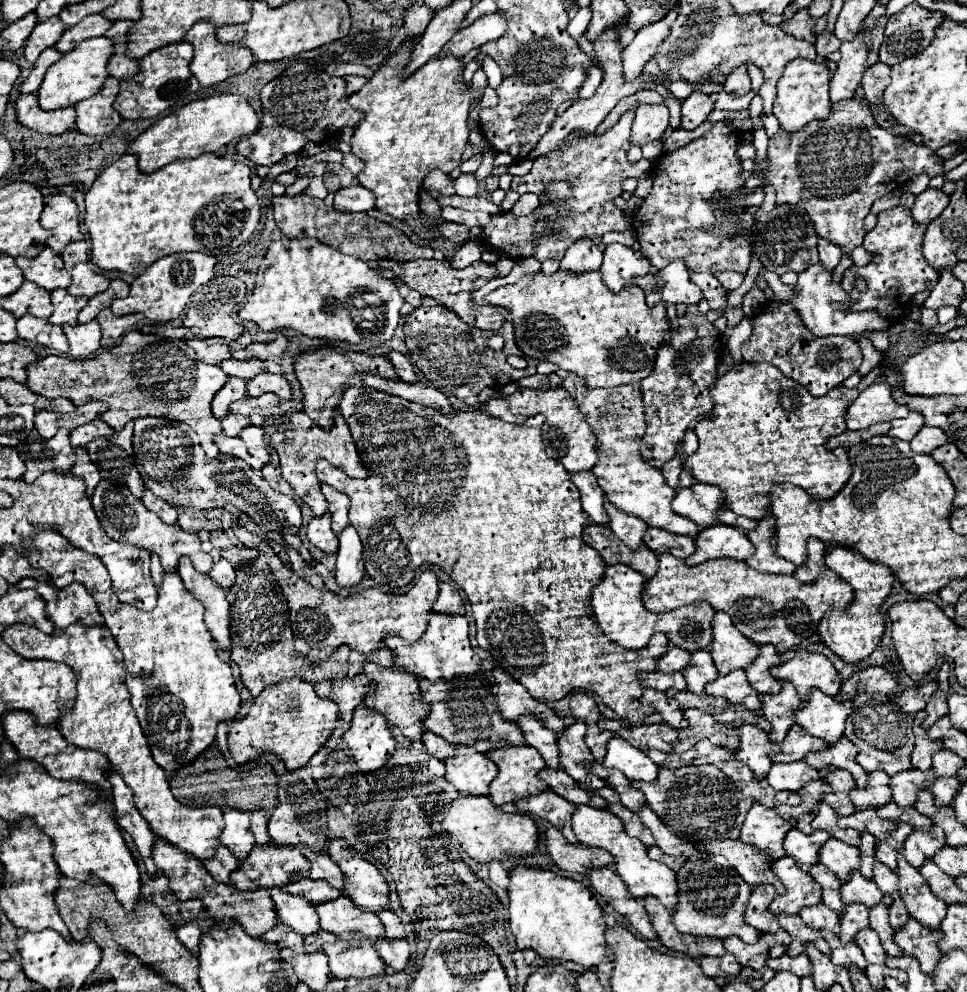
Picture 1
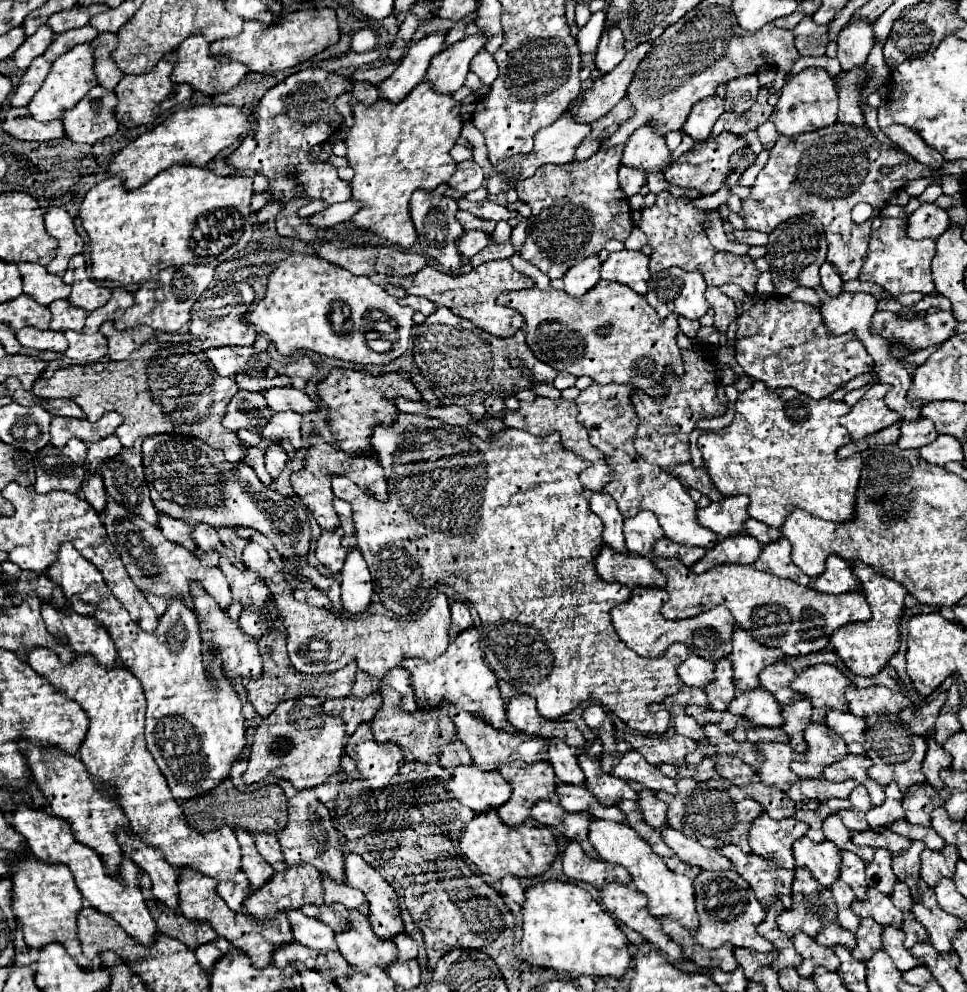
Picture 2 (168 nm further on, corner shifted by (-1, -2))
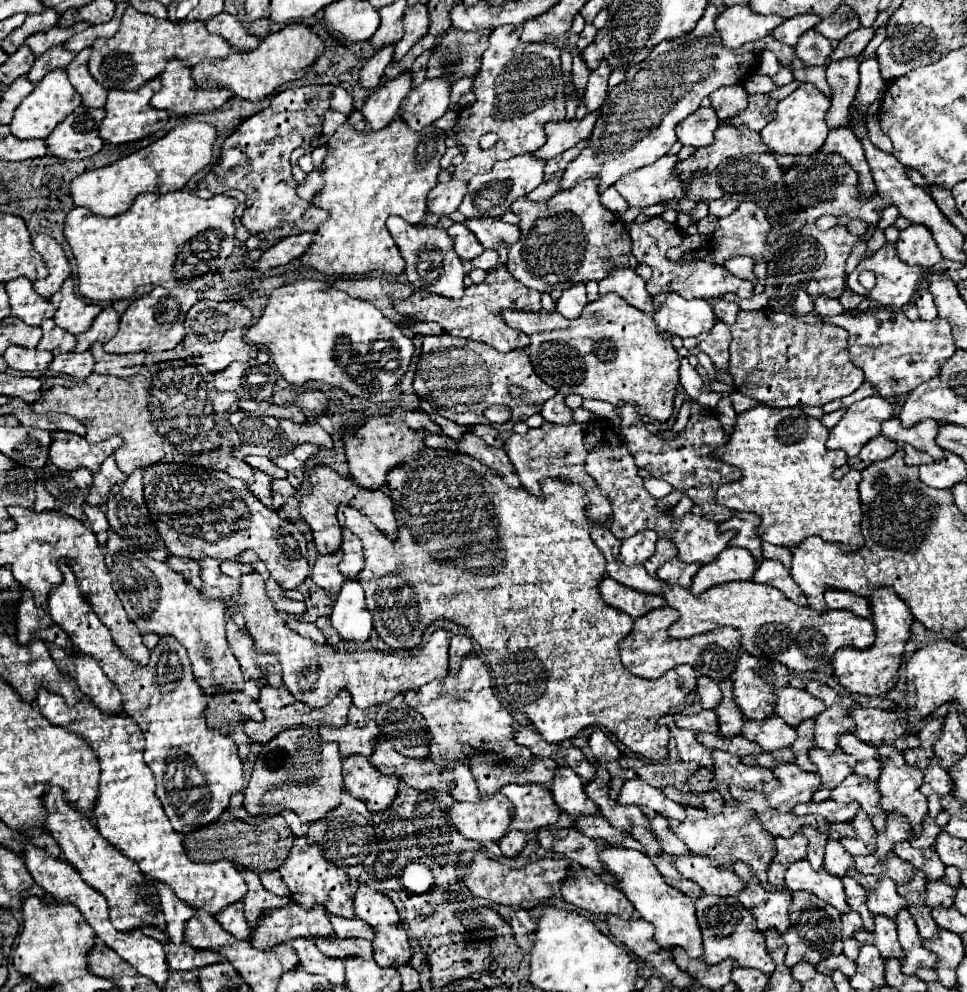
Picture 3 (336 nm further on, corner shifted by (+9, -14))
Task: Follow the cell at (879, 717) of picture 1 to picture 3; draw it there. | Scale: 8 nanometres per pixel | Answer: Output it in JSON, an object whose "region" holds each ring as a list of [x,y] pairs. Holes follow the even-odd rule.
{"region":[[[884,748],[880,750],[880,758],[882,762],[882,770],[880,770],[880,778],[876,780],[878,790],[880,790],[880,808],[890,812],[898,812],[908,816],[910,824],[914,830],[918,830],[918,826],[922,826],[922,818],[928,812],[928,802],[926,796],[920,792],[920,784],[922,784],[922,770],[918,766],[912,766],[904,760],[904,756],[894,750],[894,748]]]}

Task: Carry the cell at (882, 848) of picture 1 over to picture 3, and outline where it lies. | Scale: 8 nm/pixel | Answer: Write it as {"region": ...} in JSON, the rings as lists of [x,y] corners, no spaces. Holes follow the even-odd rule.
{"region":[[[916,870],[912,880],[906,884],[898,884],[896,890],[898,894],[902,894],[902,898],[906,898],[908,902],[918,902],[922,904],[922,886],[926,886],[926,876],[922,874],[922,870]]]}

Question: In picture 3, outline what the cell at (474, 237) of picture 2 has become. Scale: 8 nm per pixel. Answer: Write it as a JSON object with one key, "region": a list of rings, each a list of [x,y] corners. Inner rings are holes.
{"region":[[[484,250],[480,256],[472,258],[472,260],[470,260],[470,264],[472,264],[472,268],[490,270],[490,268],[498,266],[500,262],[498,262],[498,254],[496,254],[496,250]]]}

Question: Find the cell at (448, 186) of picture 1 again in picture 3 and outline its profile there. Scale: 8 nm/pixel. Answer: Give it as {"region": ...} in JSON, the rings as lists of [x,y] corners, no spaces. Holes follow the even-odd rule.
{"region":[[[390,216],[386,222],[402,258],[406,260],[406,276],[414,290],[430,290],[446,298],[462,298],[464,294],[464,264],[454,252],[454,244],[446,230],[428,224],[410,224],[400,216]]]}

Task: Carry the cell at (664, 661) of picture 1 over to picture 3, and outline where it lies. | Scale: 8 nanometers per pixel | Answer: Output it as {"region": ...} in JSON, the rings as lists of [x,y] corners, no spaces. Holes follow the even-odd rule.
{"region":[[[700,676],[696,680],[696,694],[700,698],[700,704],[702,708],[712,708],[712,706],[718,706],[720,698],[722,698],[722,692],[718,688],[718,684],[706,676]]]}

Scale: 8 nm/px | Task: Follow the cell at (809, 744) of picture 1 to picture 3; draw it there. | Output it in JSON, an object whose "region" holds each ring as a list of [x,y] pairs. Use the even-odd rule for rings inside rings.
{"region":[[[812,748],[808,756],[810,756],[812,764],[816,766],[818,776],[822,778],[820,788],[812,796],[818,802],[830,798],[830,790],[836,788],[848,774],[852,774],[854,766],[856,766],[856,758],[850,754],[844,754],[842,750],[826,752],[822,748]]]}

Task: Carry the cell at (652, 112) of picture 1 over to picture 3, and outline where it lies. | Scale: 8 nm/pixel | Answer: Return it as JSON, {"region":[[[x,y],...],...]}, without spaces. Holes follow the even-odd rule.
{"region":[[[662,156],[658,162],[634,170],[622,176],[614,188],[628,200],[630,208],[622,216],[624,222],[632,224],[644,206],[652,206],[658,202],[682,198],[682,188],[678,186],[678,178],[674,172],[678,158]]]}

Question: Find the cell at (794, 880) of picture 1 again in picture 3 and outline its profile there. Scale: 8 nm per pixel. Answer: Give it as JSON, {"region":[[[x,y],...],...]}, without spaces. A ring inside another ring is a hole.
{"region":[[[792,892],[792,906],[790,906],[790,928],[782,934],[788,952],[784,964],[792,968],[800,960],[808,960],[810,964],[820,962],[826,954],[840,954],[842,952],[842,924],[840,912],[818,898],[812,892]]]}

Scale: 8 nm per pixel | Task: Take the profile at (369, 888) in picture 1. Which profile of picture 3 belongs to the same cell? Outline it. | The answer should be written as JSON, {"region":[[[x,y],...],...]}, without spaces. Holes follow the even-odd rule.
{"region":[[[358,884],[356,888],[356,894],[354,894],[354,914],[364,920],[366,924],[372,926],[374,930],[374,942],[372,942],[372,948],[374,948],[374,960],[376,964],[380,966],[400,966],[400,964],[408,964],[410,962],[410,956],[412,956],[412,950],[410,950],[410,944],[408,944],[408,936],[404,930],[398,930],[398,912],[396,912],[396,906],[390,902],[390,898],[386,898],[384,894],[368,888],[366,884]]]}

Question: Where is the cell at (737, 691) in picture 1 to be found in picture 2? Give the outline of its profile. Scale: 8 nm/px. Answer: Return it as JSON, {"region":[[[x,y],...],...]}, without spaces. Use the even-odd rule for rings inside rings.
{"region":[[[756,688],[744,694],[738,694],[730,702],[730,712],[744,716],[752,726],[764,726],[764,728],[780,728],[784,724],[784,718],[780,716],[780,704],[776,698],[764,690]]]}

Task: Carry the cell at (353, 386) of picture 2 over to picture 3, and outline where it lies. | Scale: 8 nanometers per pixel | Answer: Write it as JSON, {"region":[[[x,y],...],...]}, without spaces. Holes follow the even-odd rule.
{"region":[[[402,406],[390,408],[388,414],[376,414],[366,416],[362,420],[362,426],[358,428],[344,428],[342,440],[344,440],[344,452],[346,452],[346,464],[354,478],[354,482],[362,488],[382,488],[386,484],[386,474],[390,468],[404,462],[406,456],[416,454],[424,448],[422,434],[430,432],[442,432],[438,424],[434,424],[424,412],[416,410],[404,410]]]}

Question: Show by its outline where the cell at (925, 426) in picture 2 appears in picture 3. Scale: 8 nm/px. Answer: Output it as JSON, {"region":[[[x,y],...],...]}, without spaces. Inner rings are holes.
{"region":[[[910,444],[904,446],[904,462],[906,464],[914,464],[914,466],[920,466],[920,464],[928,464],[932,460],[932,456],[928,452],[922,452],[922,450],[916,450],[912,448]]]}

